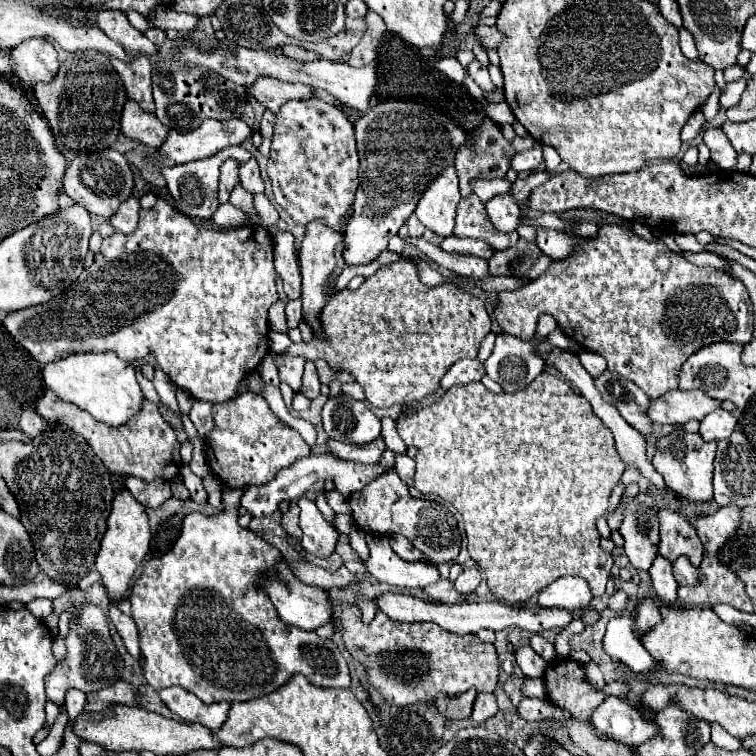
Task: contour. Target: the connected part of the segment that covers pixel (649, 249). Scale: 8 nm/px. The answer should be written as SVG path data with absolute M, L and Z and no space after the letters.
M605 224L601 226L601 232L597 238L591 238L589 242L585 242L583 246L579 246L569 258L565 260L555 260L555 264L549 266L549 270L545 274L541 274L537 280L531 280L527 286L515 290L515 292L501 292L501 306L495 308L495 316L499 320L499 326L503 332L507 334L513 334L521 340L533 340L535 336L535 328L537 328L537 318L539 314L551 314L557 322L559 322L559 328L569 336L573 338L577 344L581 344L583 348L587 350L593 350L601 356L605 356L607 360L607 370L611 372L617 372L629 380L633 380L649 398L659 398L663 396L667 390L671 388L677 388L677 372L681 368L681 362L685 362L693 352L697 352L699 348L707 346L707 344L713 344L713 342L739 342L739 344L747 344L751 338L753 338L753 312L751 312L751 300L749 300L749 292L745 288L745 284L737 278L733 278L731 274L723 272L723 270L717 270L717 268L711 268L711 266L705 266L705 268L699 268L699 266L693 266L689 264L681 254L677 252L671 252L663 242L659 240L653 240L653 242L647 242L639 236L635 236L631 230L623 228L623 226L617 226L617 224Z

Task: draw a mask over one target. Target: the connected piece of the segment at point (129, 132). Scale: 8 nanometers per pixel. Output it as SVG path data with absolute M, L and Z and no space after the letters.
M127 100L121 114L121 132L137 142L143 142L149 148L159 148L165 140L169 128L157 120L155 114L145 112L137 102Z

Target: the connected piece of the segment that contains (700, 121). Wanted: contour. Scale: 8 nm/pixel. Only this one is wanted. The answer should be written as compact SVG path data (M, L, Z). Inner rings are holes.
M697 110L697 112L687 120L687 124L683 126L683 130L681 130L681 140L683 140L683 142L693 140L697 134L701 134L701 132L703 132L705 124L707 124L705 114L703 114L701 110Z

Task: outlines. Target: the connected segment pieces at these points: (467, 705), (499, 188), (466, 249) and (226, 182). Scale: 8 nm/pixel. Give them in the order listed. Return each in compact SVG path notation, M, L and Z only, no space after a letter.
M467 692L465 696L457 696L457 700L437 700L437 710L451 720L465 720L471 716L471 706L475 702L477 692Z
M481 178L481 180L473 180L473 182L471 182L473 192L475 192L483 202L491 200L491 198L497 196L497 194L507 192L509 186L511 186L511 184L509 184L505 178L495 178L495 180L485 180L485 178Z
M451 236L445 238L439 244L439 247L446 252L470 253L485 260L489 260L493 256L491 247L487 243L472 238L457 238Z
M235 158L225 160L221 166L221 178L219 178L219 202L225 204L229 200L229 194L239 184L239 162Z

